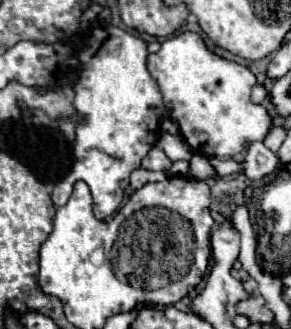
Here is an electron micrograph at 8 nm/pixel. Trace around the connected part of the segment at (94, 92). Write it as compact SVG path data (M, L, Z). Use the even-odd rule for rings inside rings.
M98 24L90 30L78 58L80 74L74 84L74 110L78 116L74 140L76 162L70 174L52 188L52 202L54 206L64 206L72 194L74 182L84 180L94 198L94 216L98 220L108 220L124 198L132 170L140 168L142 158L152 144L156 144L166 106L156 80L146 68L146 42L130 32L110 24Z

